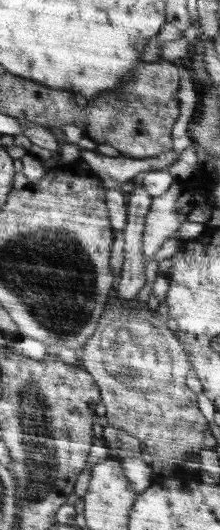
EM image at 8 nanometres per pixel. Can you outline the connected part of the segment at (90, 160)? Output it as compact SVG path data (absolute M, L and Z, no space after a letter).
M82 149L80 157L102 180L105 187L121 188L136 174L152 170L168 169L177 159L175 152L165 152L155 157L134 159L130 157L108 157L97 150Z

